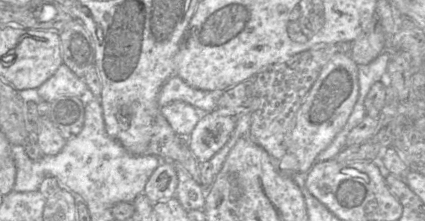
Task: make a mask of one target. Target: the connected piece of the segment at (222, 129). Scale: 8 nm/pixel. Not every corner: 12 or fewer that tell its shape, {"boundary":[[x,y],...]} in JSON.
{"boundary":[[202,114],[187,145],[199,162],[226,144],[236,117]]}

